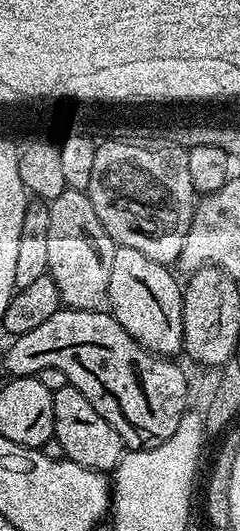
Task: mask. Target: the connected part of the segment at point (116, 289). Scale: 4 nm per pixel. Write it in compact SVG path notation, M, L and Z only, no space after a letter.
M117 246L114 265L110 265L107 306L118 325L134 337L146 350L165 357L179 356L184 350L182 337L182 305L184 293L181 280L171 275L163 263L138 253L138 249Z

